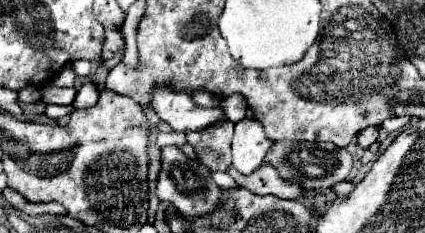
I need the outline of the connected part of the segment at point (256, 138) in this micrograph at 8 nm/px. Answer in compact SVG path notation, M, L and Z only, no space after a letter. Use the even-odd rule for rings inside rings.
M243 119L235 123L235 137L233 137L233 167L247 175L253 169L259 169L263 157L271 147L271 139L265 135L263 127L255 119Z

